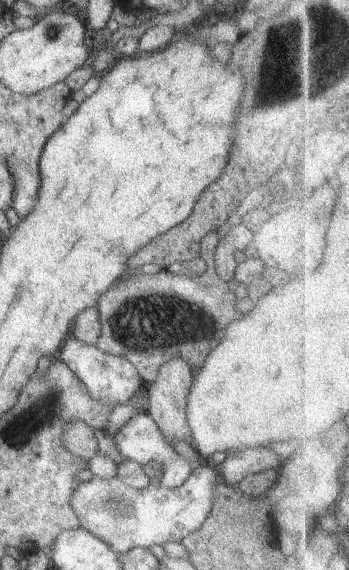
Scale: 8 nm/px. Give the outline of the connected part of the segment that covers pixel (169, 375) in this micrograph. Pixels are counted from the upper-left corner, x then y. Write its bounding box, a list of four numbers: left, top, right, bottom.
[145,356,194,446]

